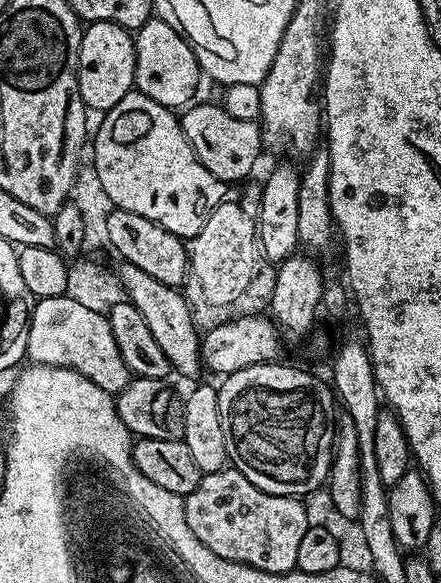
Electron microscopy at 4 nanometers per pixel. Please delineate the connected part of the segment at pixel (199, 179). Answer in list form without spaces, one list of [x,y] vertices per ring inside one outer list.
[[[130,91],[104,114],[97,138],[93,141],[93,165],[97,168],[97,181],[101,189],[113,200],[119,209],[135,211],[143,219],[151,219],[182,239],[191,239],[201,230],[212,209],[218,208],[226,200],[226,182],[221,181],[195,155],[191,143],[181,130],[178,114],[174,110],[155,103],[147,95]]]

